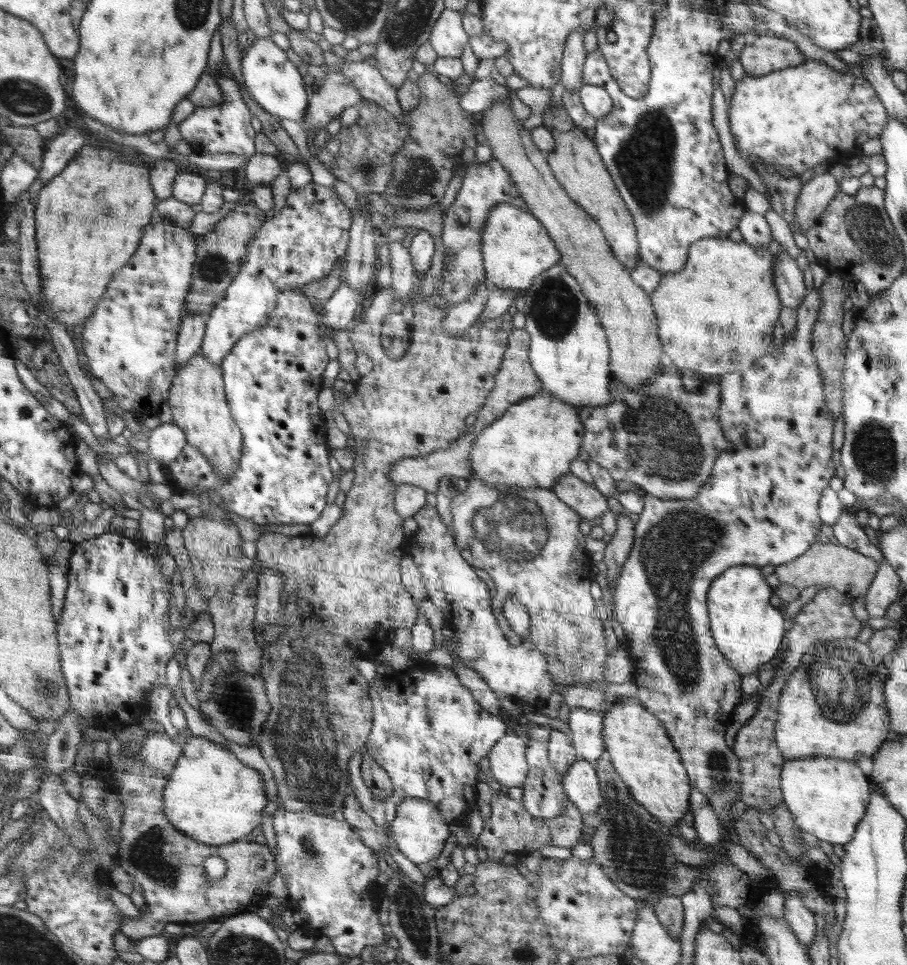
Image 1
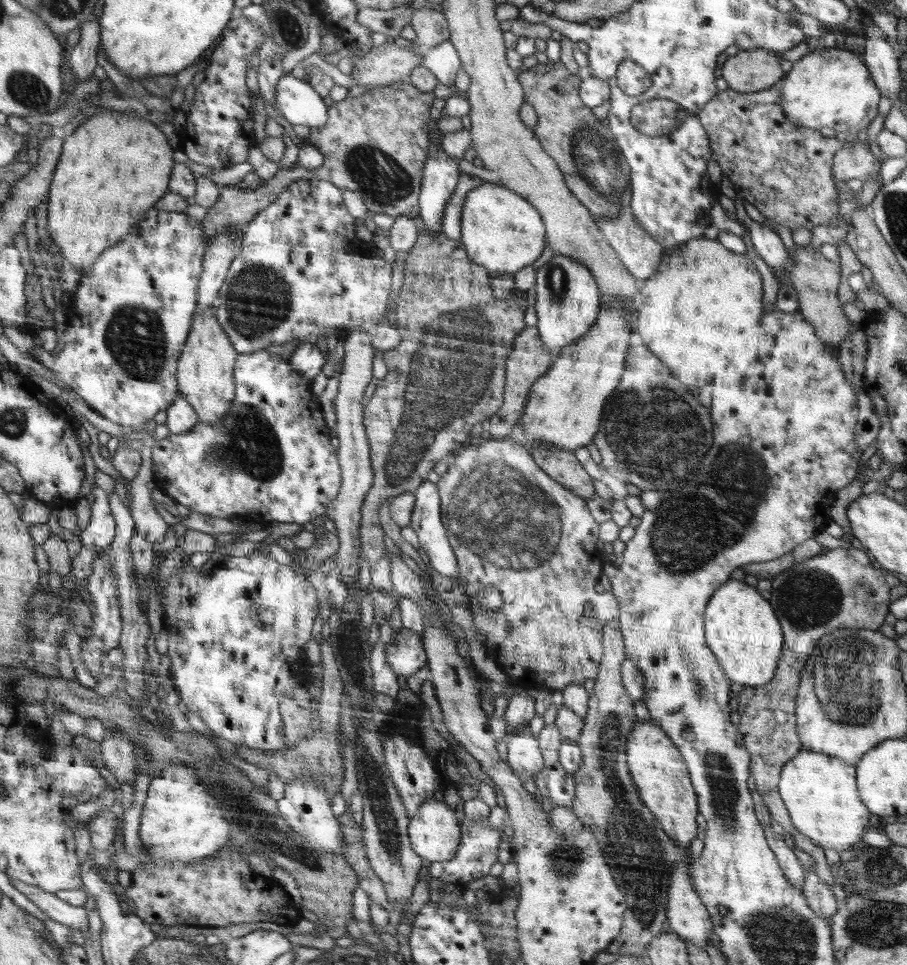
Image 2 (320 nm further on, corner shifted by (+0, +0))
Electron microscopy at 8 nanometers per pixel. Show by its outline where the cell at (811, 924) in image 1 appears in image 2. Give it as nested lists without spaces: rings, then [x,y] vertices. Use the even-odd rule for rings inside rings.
[[[766,826],[764,832],[786,878],[801,890],[805,881],[804,868],[798,861],[796,854],[786,845],[783,836],[776,834],[771,826]]]

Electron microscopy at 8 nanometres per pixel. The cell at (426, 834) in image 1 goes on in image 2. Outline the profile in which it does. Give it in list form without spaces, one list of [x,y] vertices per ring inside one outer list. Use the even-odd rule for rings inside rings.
[[[435,798],[424,801],[409,823],[409,838],[428,863],[454,859],[461,846],[454,810]]]

